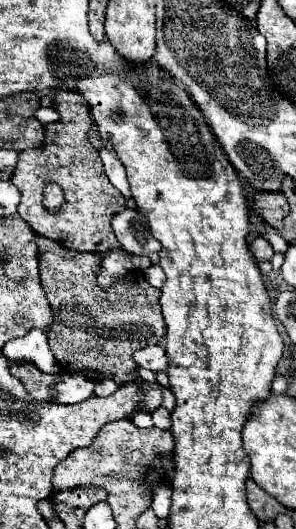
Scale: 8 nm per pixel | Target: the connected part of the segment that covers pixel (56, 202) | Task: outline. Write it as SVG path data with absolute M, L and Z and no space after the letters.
M52 183L52 185L48 185L48 187L44 189L44 205L46 205L50 211L60 209L62 201L64 201L64 197L62 197L62 189L60 189L58 185Z

